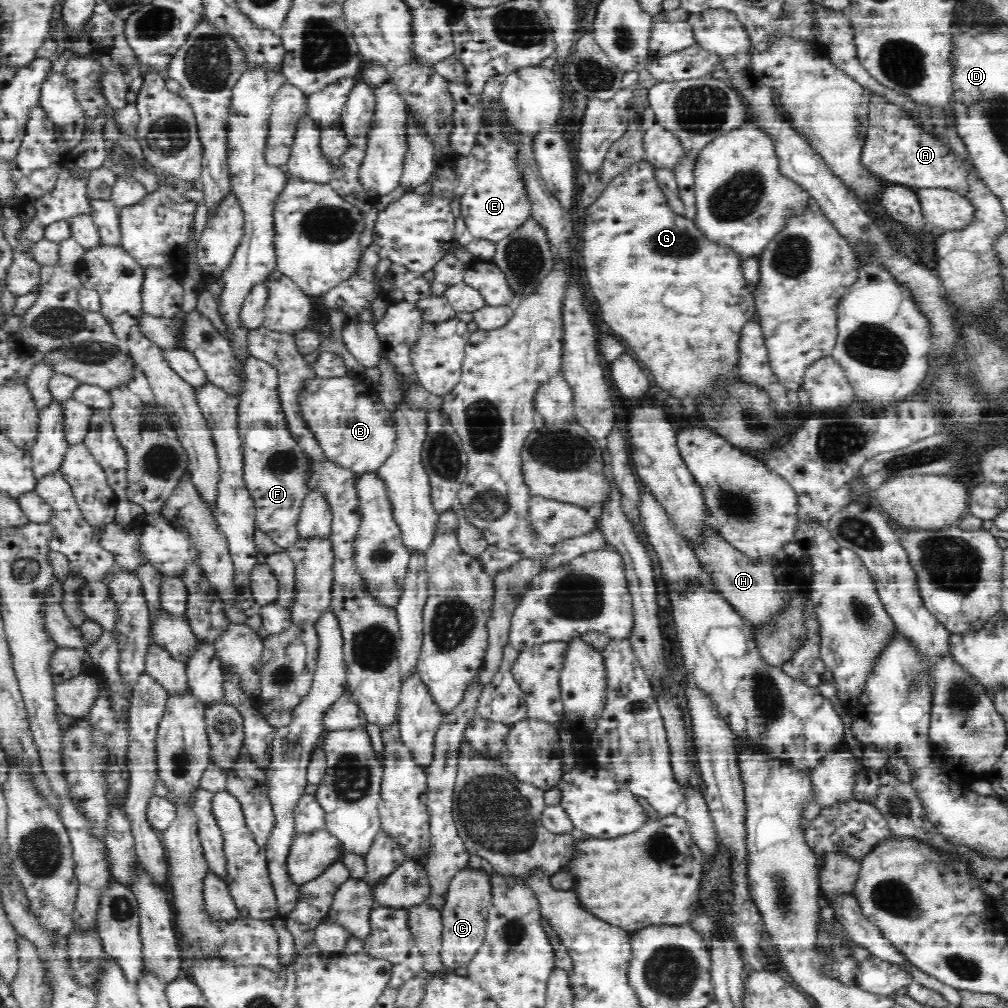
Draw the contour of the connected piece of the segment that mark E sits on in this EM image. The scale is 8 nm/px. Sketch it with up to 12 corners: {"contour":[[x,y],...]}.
{"contour":[[483,126],[454,160],[461,217],[496,243],[532,215],[515,146]]}

